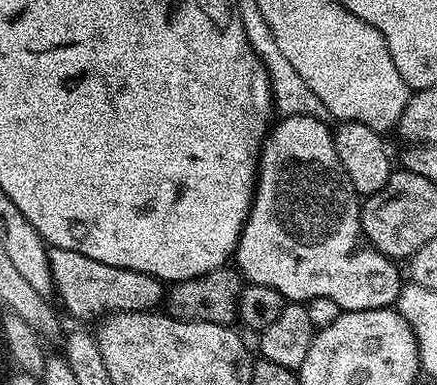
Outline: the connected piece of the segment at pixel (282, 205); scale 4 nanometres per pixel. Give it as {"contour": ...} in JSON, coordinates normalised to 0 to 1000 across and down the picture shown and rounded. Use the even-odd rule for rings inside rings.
{"contour":[[[661,299],[641,304],[622,325],[593,400],[584,509],[538,639],[533,681],[572,740],[634,748],[666,790],[698,790],[725,769],[746,769],[785,805],[883,805],[913,779],[918,730],[904,694],[911,688],[863,655],[831,610],[826,514],[808,478],[799,478],[780,416],[771,416],[760,330],[716,301]],[[703,483],[721,483],[721,506],[703,504]]]}

